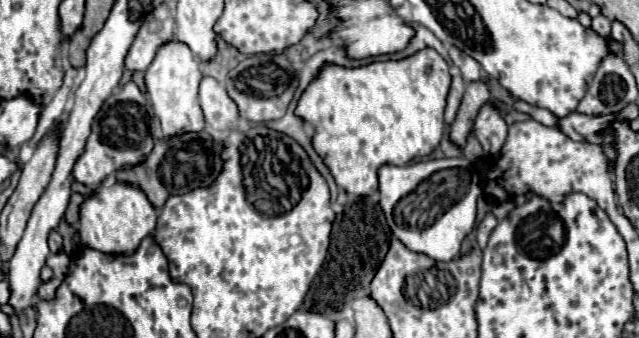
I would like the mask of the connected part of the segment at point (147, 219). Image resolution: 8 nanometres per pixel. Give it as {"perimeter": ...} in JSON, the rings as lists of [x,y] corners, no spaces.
{"perimeter":[[[115,183],[111,187],[97,189],[81,205],[81,243],[87,249],[101,251],[105,255],[131,255],[139,243],[155,229],[157,211],[147,201],[145,193],[135,185]]]}

